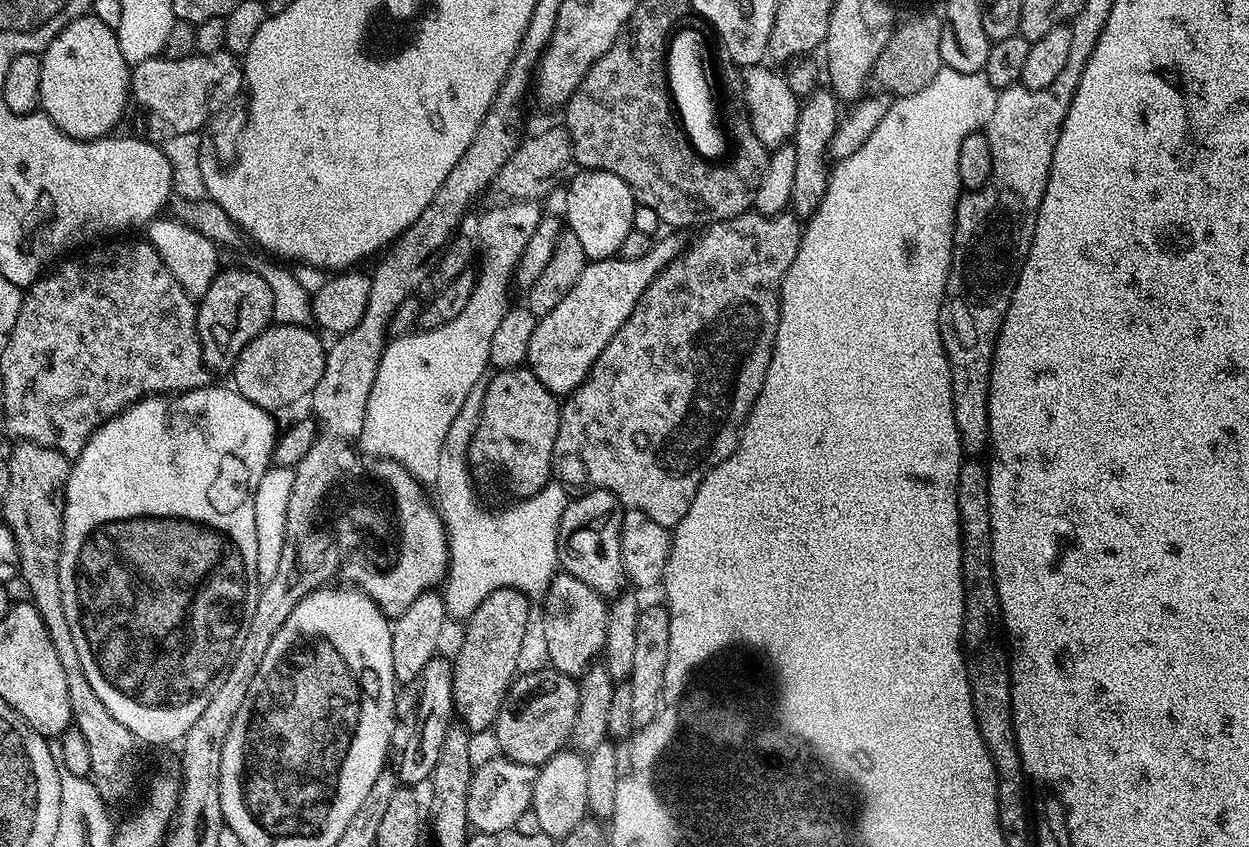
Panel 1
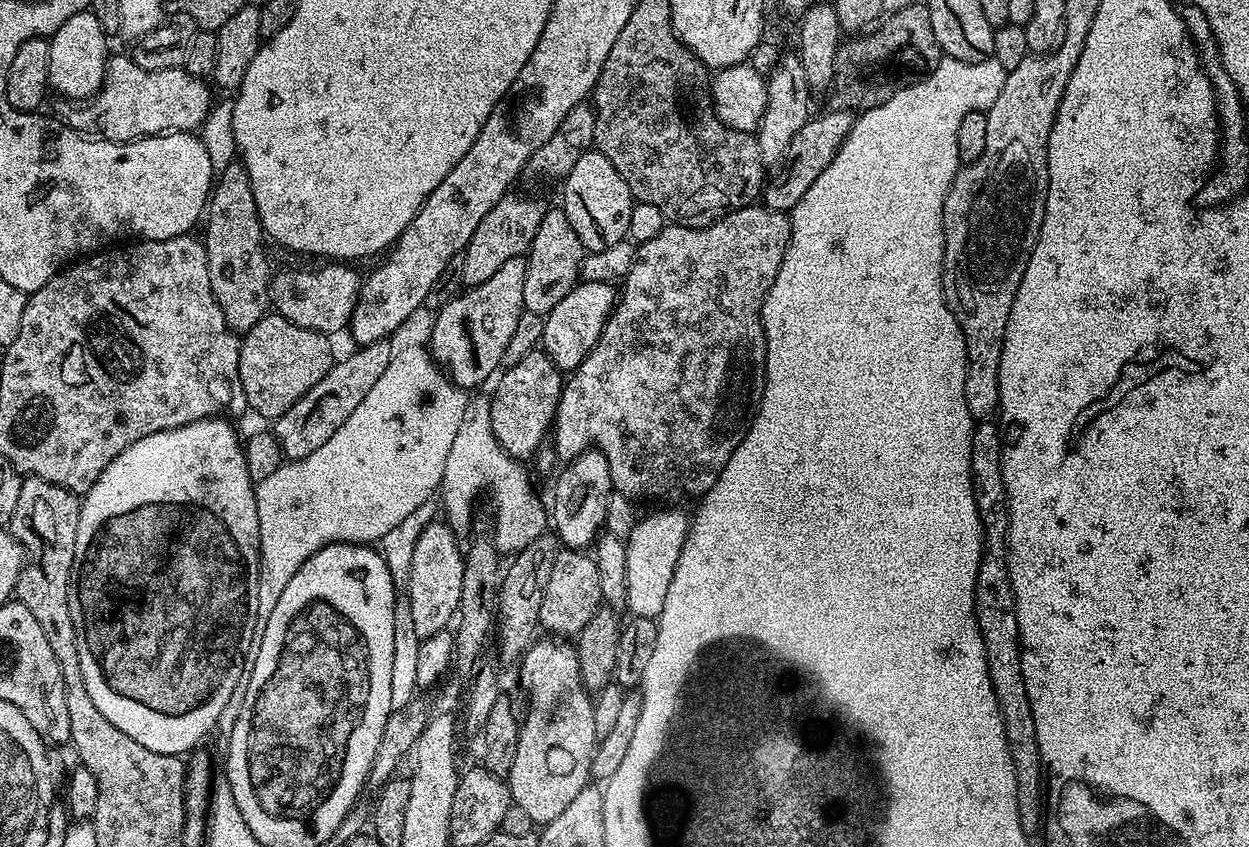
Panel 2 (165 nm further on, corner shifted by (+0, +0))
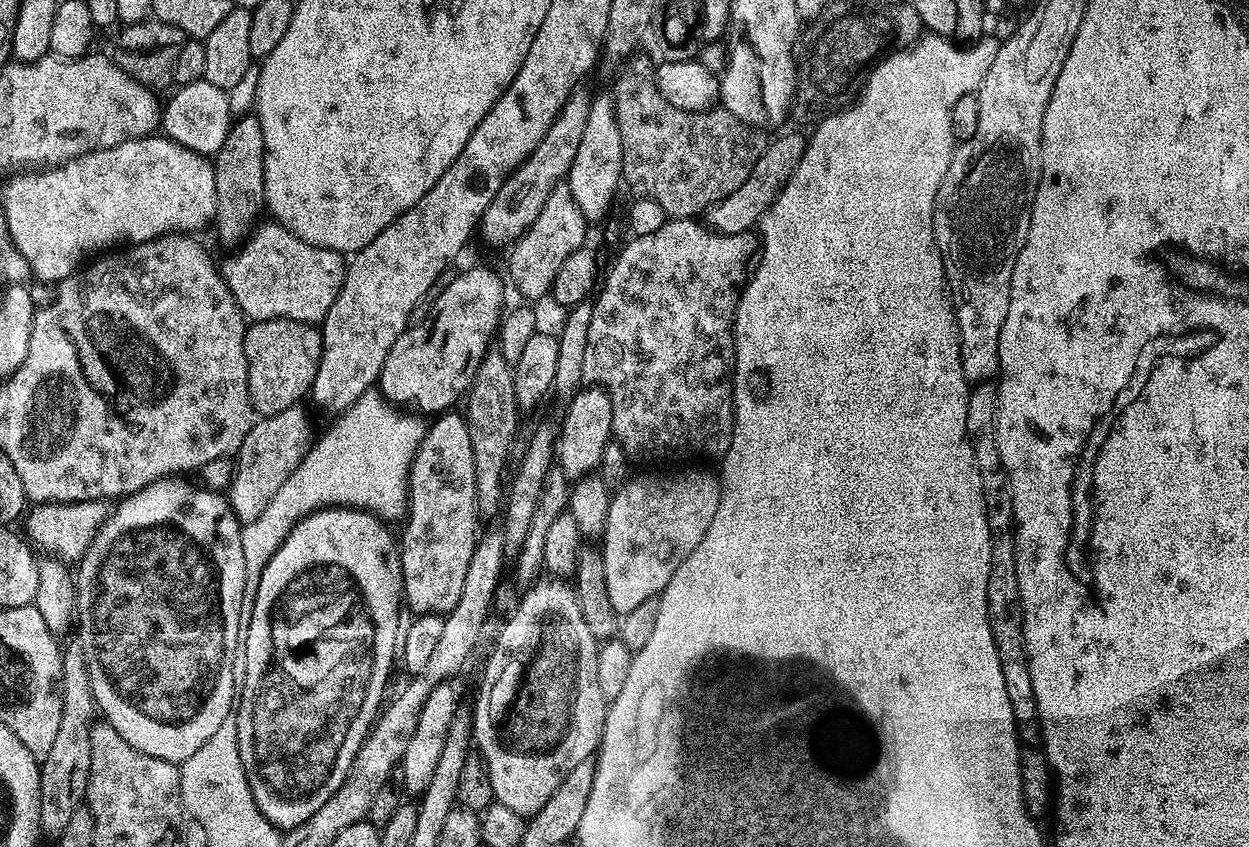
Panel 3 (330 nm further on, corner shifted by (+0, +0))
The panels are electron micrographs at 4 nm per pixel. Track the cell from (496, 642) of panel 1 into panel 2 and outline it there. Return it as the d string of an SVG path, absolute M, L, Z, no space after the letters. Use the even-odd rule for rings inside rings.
M543 534L511 557L512 565L507 565L500 582L496 623L494 625L494 644L500 647L500 656L504 660L519 661L533 643L540 628L542 594L546 590L546 578L554 570L554 558L559 554L561 545L557 537Z

